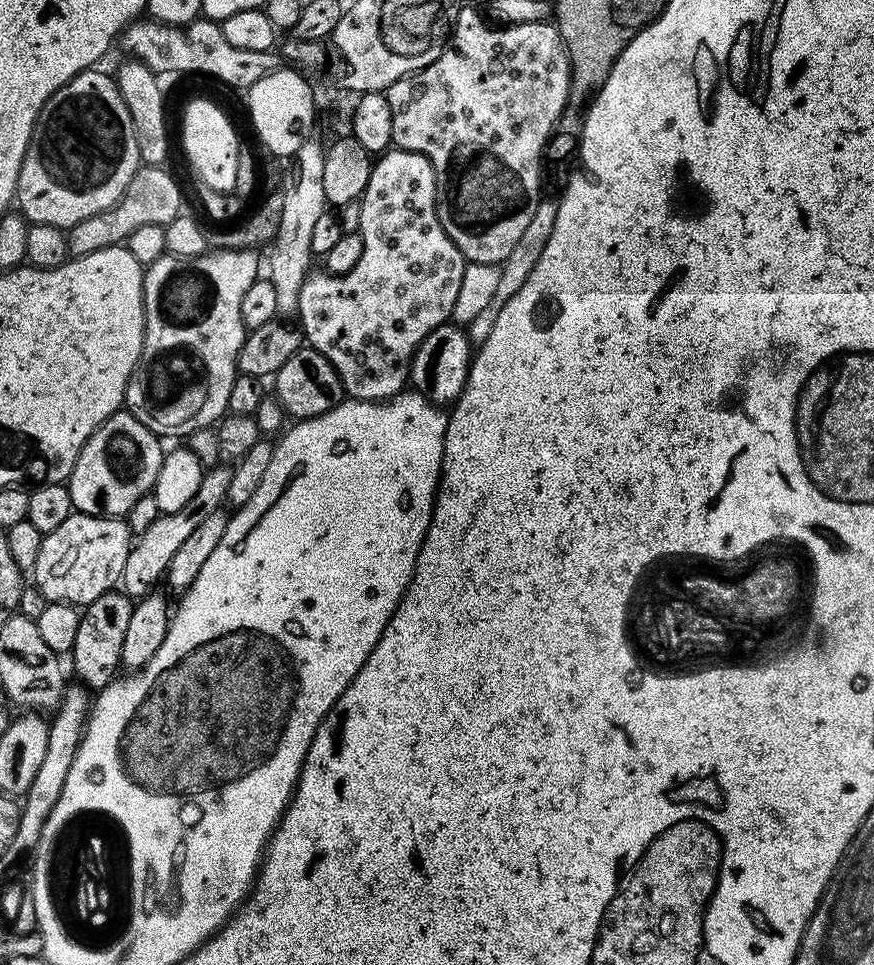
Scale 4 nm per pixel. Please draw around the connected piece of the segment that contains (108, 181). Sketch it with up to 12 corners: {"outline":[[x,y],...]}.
{"outline":[[115,79],[38,114],[16,183],[29,224],[114,207],[142,167]]}

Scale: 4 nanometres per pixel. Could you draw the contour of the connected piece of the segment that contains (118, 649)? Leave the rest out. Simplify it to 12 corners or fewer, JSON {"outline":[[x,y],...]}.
{"outline":[[123,590],[81,611],[70,653],[88,690],[117,679],[134,600]]}

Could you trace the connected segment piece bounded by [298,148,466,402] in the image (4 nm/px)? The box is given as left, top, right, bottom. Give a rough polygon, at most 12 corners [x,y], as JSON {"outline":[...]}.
{"outline":[[372,166],[345,276],[309,271],[302,336],[354,400],[405,391],[466,265],[436,172]]}

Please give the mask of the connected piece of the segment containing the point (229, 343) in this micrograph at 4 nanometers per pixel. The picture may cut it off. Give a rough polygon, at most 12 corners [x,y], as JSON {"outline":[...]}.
{"outline":[[247,248],[144,269],[124,404],[161,438],[228,412]]}

